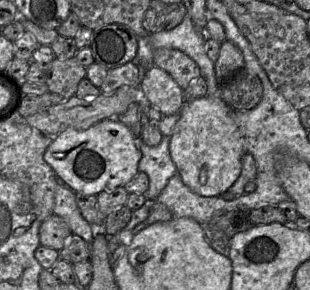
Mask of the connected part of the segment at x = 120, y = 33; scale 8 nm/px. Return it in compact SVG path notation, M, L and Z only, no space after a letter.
M109 24L93 30L91 50L94 60L107 70L134 60L137 49L137 36L126 25Z

